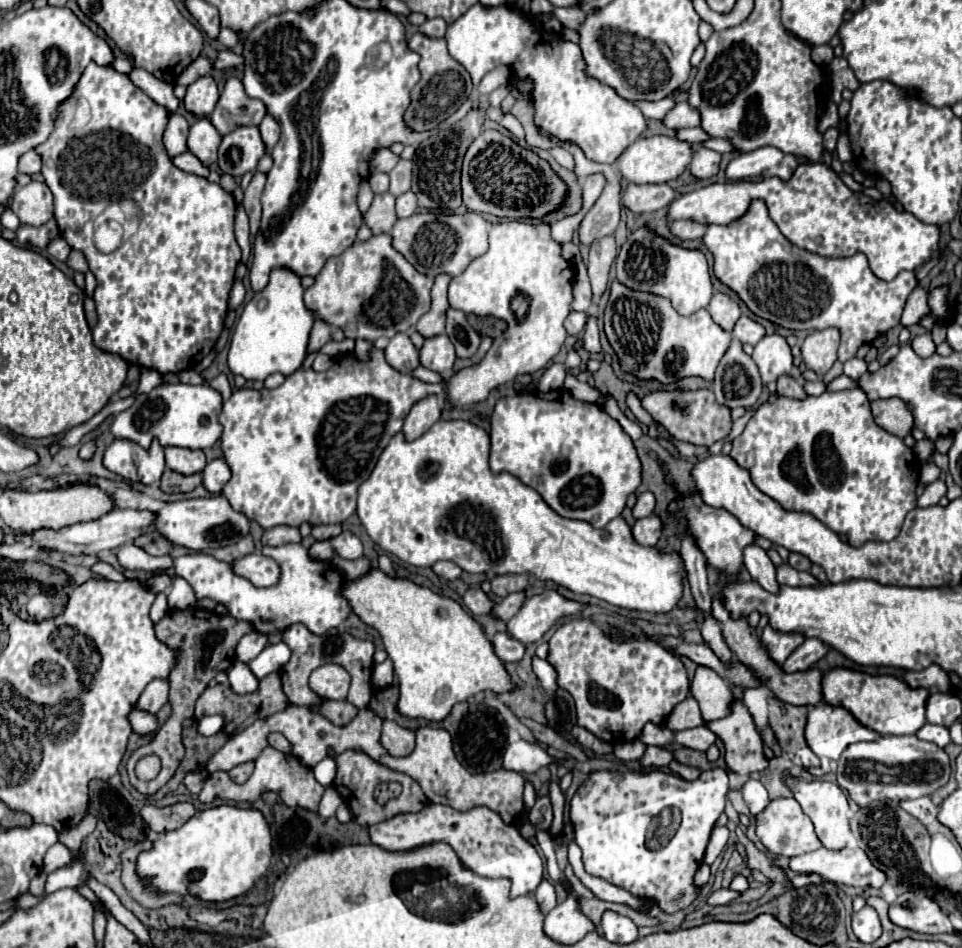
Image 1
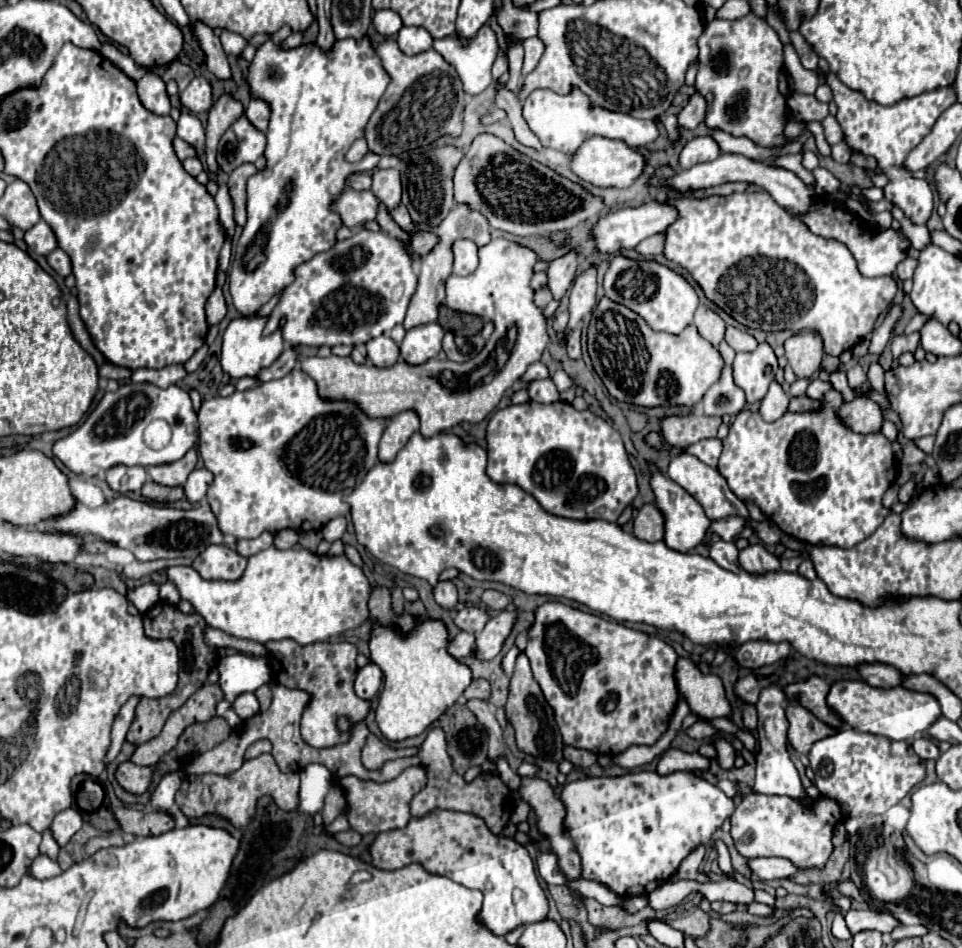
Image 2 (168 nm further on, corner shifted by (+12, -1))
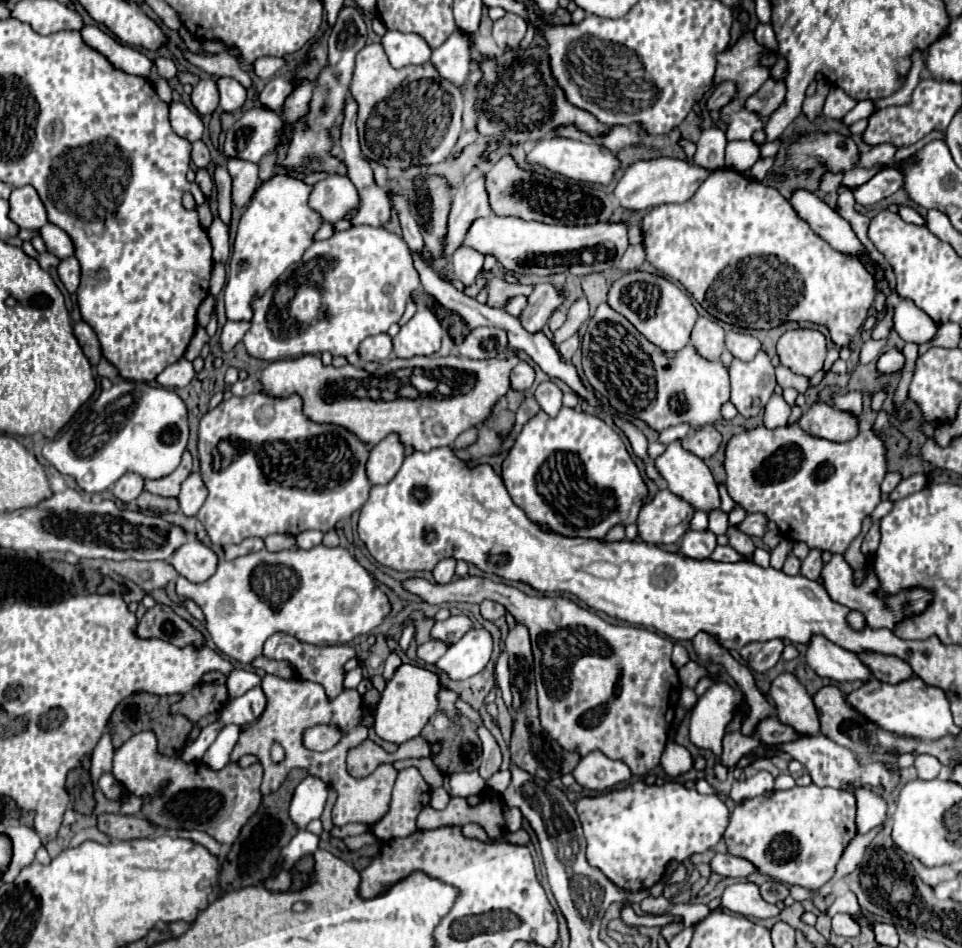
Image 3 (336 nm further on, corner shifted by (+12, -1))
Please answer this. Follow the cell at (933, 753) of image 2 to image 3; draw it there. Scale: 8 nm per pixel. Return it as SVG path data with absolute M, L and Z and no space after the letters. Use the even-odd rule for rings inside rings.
M918 754L914 766L916 766L918 776L922 780L934 780L934 778L938 778L938 772L942 768L942 764L938 762L938 758L934 758L930 754Z

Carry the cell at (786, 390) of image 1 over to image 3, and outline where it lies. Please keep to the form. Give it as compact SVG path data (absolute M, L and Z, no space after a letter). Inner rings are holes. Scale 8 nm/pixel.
M814 402L798 420L798 424L814 436L834 440L834 442L846 442L858 436L860 432L860 420L858 416L850 412L842 412L830 404Z

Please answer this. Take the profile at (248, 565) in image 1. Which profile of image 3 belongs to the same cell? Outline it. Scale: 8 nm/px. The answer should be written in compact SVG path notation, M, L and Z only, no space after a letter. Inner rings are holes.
M186 542L178 554L170 560L178 574L186 576L190 582L206 582L218 568L218 554L204 546L202 542Z

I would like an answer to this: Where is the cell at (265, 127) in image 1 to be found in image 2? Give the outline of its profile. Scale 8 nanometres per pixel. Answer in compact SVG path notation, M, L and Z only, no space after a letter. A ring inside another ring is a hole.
M252 98L246 108L246 116L258 130L264 132L268 128L268 120L270 120L270 104L260 98Z

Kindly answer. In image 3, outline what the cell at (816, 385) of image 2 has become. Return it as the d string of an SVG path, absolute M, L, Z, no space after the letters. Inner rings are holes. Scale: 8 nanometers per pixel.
M844 392L844 394L832 394L832 404L838 408L838 410L844 410L844 412L852 412L856 416L860 416L862 412L862 396L860 392Z

